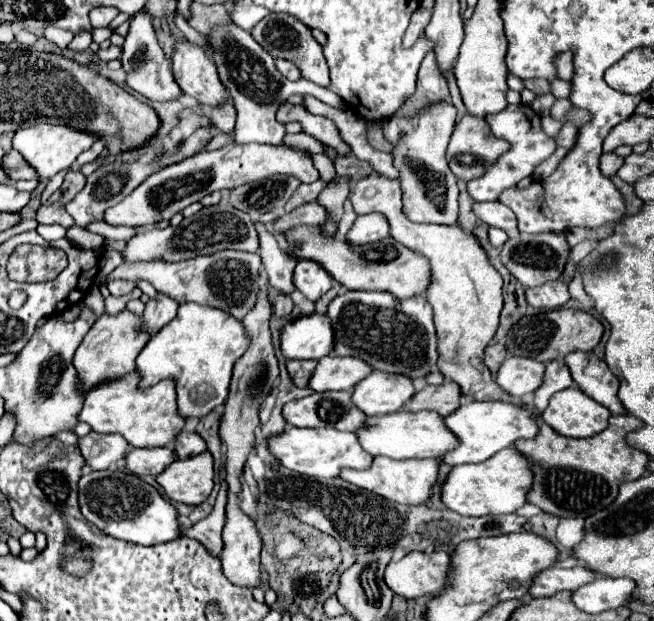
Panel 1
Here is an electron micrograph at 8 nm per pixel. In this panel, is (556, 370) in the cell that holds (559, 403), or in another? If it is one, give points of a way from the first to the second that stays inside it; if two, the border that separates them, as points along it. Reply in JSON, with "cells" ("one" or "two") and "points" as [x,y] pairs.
{"cells":"two","points":[[540,414],[548,407],[550,398],[552,398],[553,395],[556,395],[558,392],[564,391],[565,389],[574,386]]}

